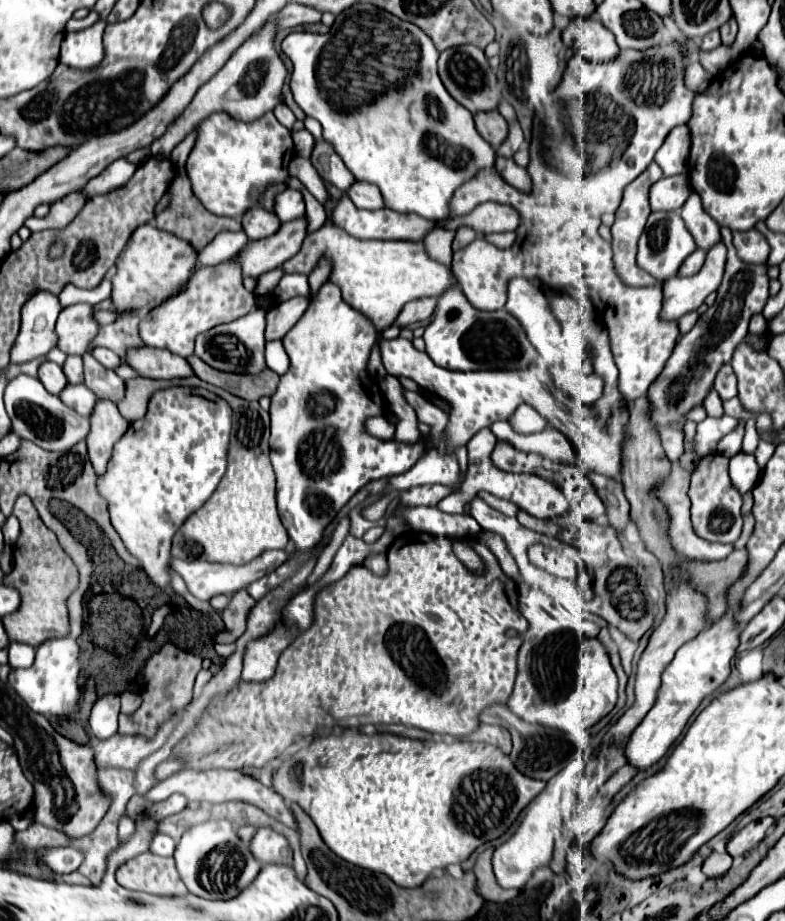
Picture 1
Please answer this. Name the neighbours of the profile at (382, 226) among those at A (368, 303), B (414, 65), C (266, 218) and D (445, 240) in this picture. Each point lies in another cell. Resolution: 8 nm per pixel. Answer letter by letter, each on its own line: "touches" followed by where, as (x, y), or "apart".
A: touches (371, 238)
B: touches (410, 213)
C: apart
D: touches (428, 233)

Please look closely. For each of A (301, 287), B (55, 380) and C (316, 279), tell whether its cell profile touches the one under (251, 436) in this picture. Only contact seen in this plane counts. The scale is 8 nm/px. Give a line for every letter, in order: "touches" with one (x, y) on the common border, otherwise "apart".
A: apart
B: apart
C: apart

